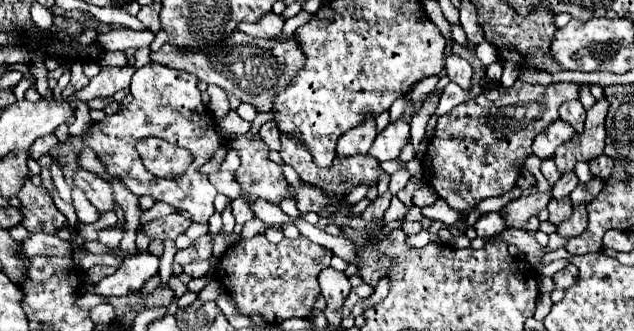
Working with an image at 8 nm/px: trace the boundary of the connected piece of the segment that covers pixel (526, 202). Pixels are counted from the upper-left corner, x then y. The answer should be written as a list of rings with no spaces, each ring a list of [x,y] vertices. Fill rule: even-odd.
[[[551,190],[549,192],[535,192],[535,194],[529,194],[529,196],[521,196],[513,202],[509,202],[501,214],[507,222],[509,228],[523,228],[523,224],[535,216],[541,208],[547,206],[547,202],[551,200]]]

